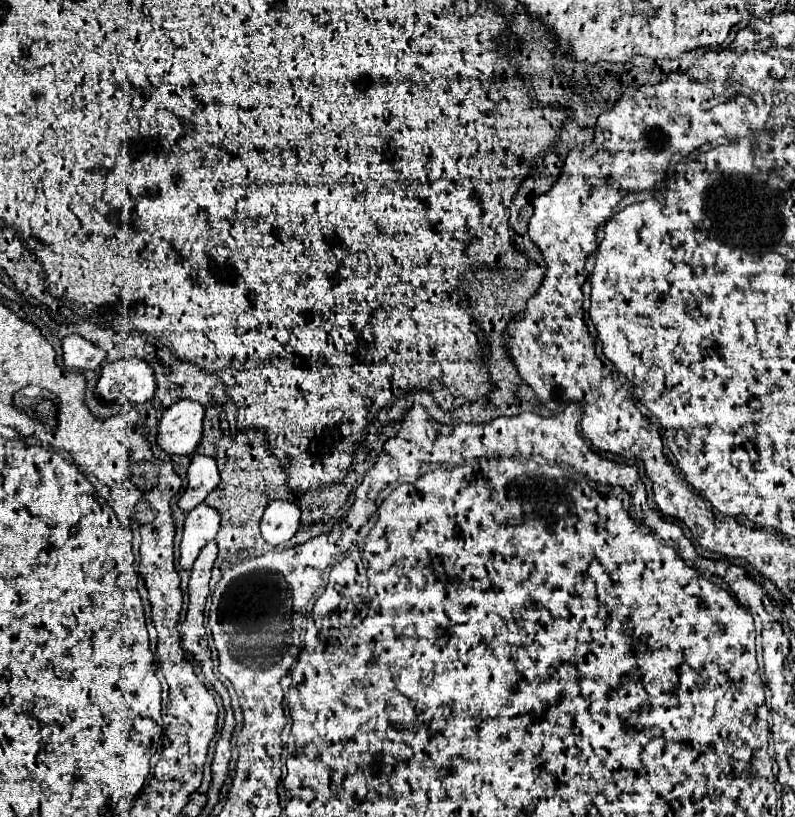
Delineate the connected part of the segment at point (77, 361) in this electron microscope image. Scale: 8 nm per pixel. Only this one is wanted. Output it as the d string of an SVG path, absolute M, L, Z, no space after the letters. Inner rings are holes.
M79 335L63 339L63 361L69 369L97 369L105 359L105 351Z

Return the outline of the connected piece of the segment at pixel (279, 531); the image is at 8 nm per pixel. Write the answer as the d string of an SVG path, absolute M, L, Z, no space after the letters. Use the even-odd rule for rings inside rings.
M269 501L261 519L261 535L271 545L289 541L299 527L299 507L291 501Z

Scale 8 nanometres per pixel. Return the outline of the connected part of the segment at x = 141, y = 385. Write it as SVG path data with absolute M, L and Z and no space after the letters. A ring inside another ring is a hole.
M125 357L101 367L95 397L101 403L145 403L155 393L151 367L139 357Z

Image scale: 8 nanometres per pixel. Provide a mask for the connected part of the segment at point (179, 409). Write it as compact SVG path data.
M181 399L165 409L159 429L157 429L157 445L169 455L191 455L201 441L205 407Z

